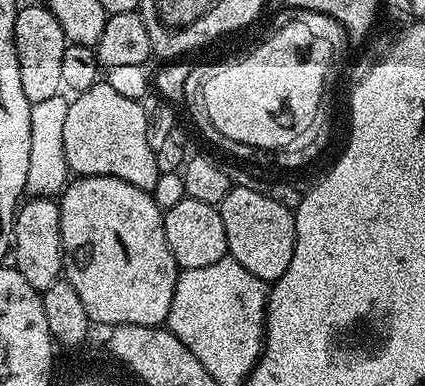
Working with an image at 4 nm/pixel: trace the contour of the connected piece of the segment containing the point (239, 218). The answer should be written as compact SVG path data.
M232 187L231 193L218 204L221 222L225 222L227 250L249 274L268 282L274 282L289 270L295 249L295 217L292 209L273 202L265 194L248 188Z

